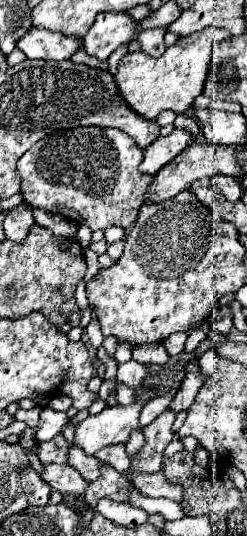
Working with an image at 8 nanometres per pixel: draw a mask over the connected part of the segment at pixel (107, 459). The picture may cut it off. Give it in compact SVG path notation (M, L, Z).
M110 445L110 447L104 447L96 453L96 457L106 463L106 465L112 465L114 469L118 469L120 473L126 473L126 469L130 467L130 457L126 455L126 449L124 445Z

